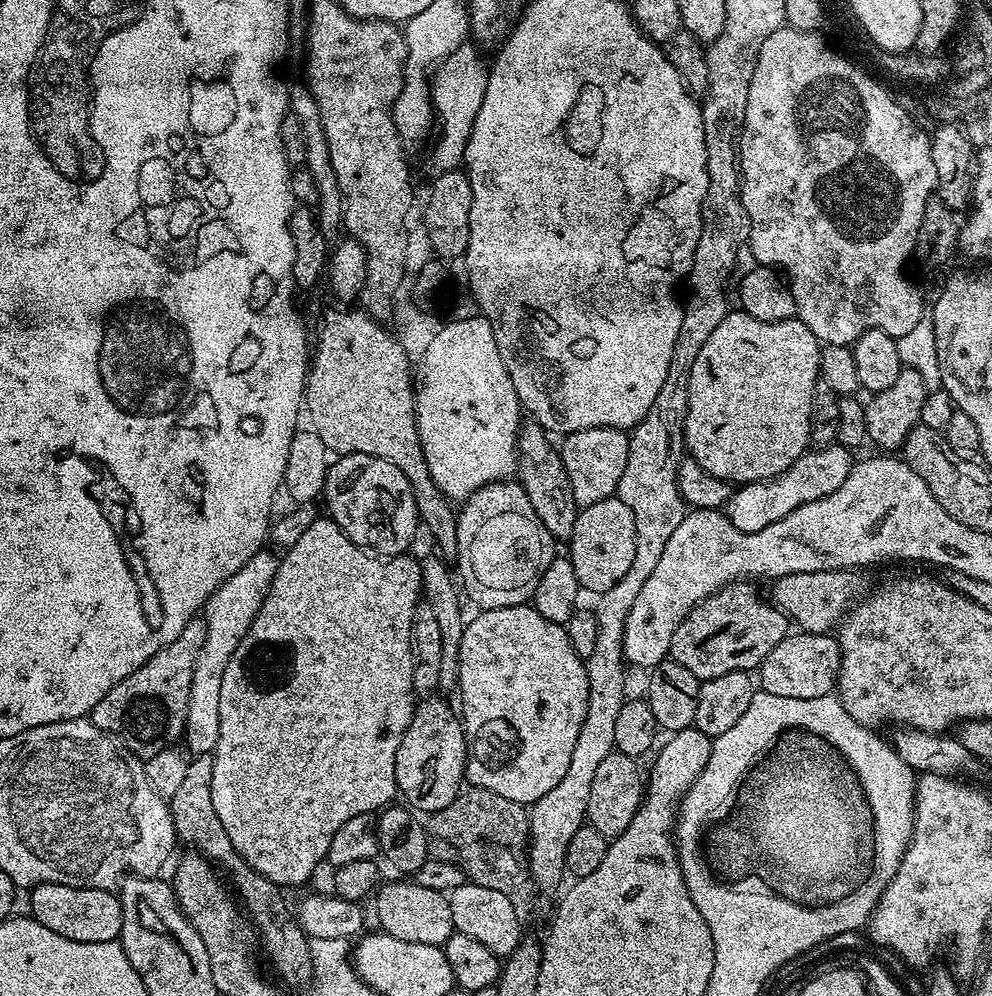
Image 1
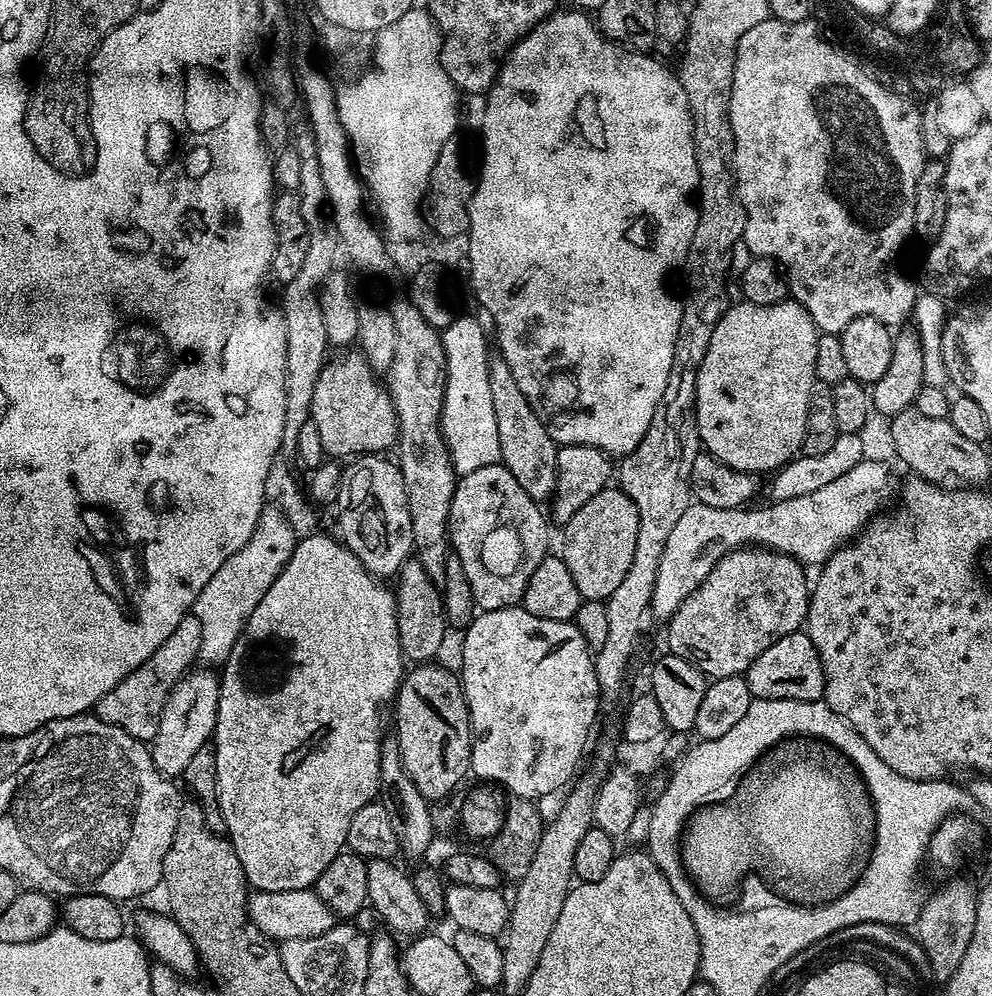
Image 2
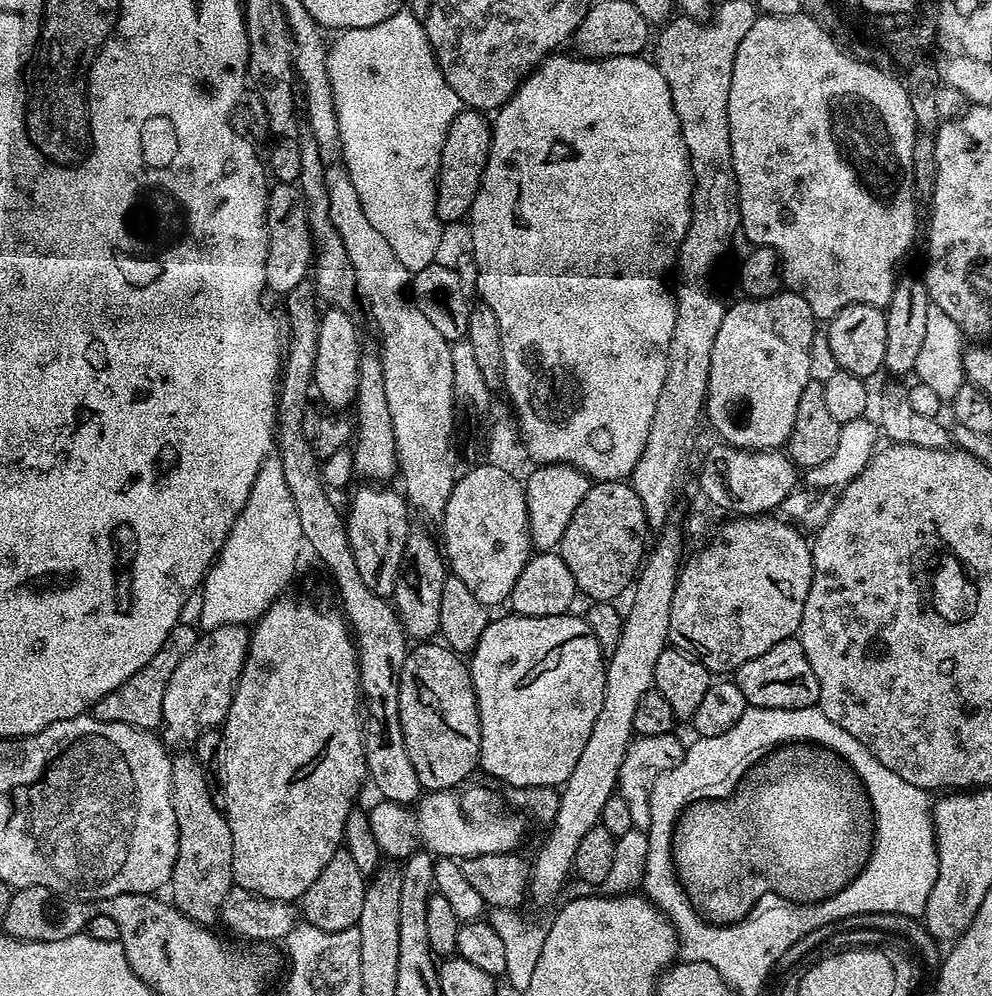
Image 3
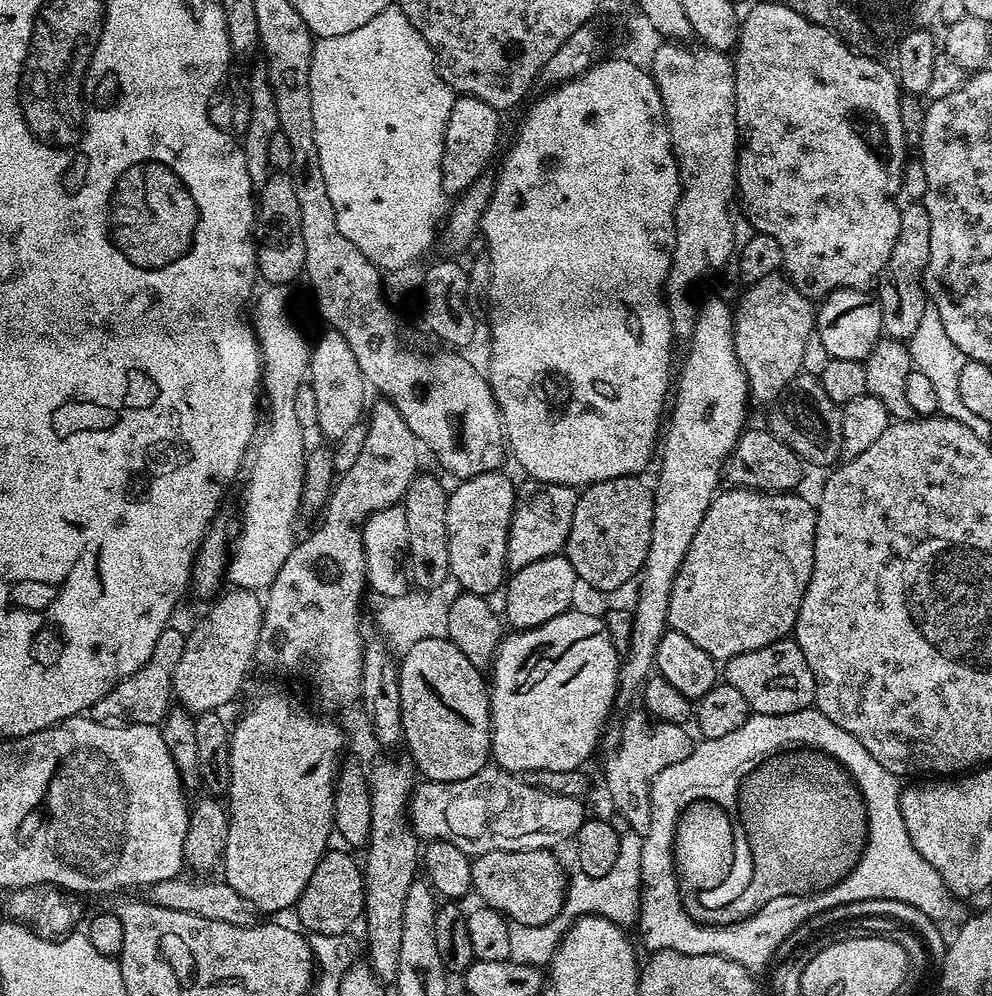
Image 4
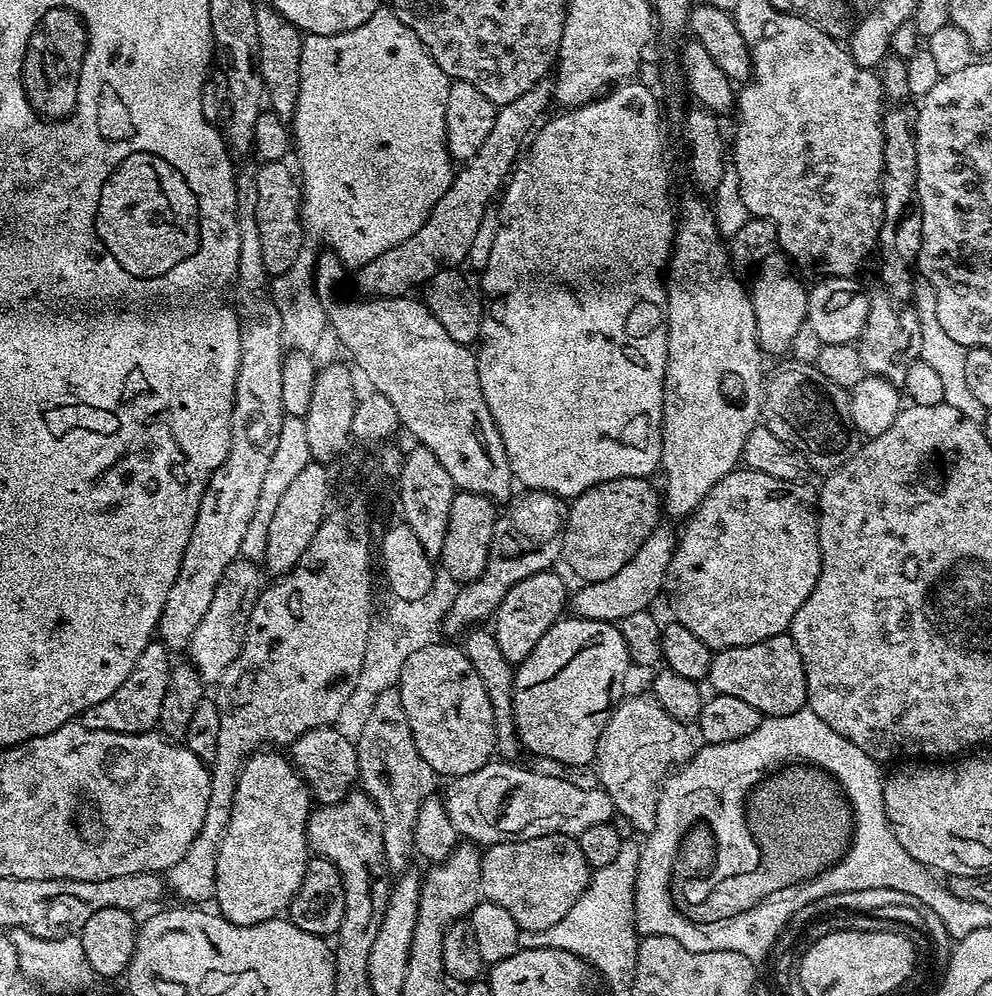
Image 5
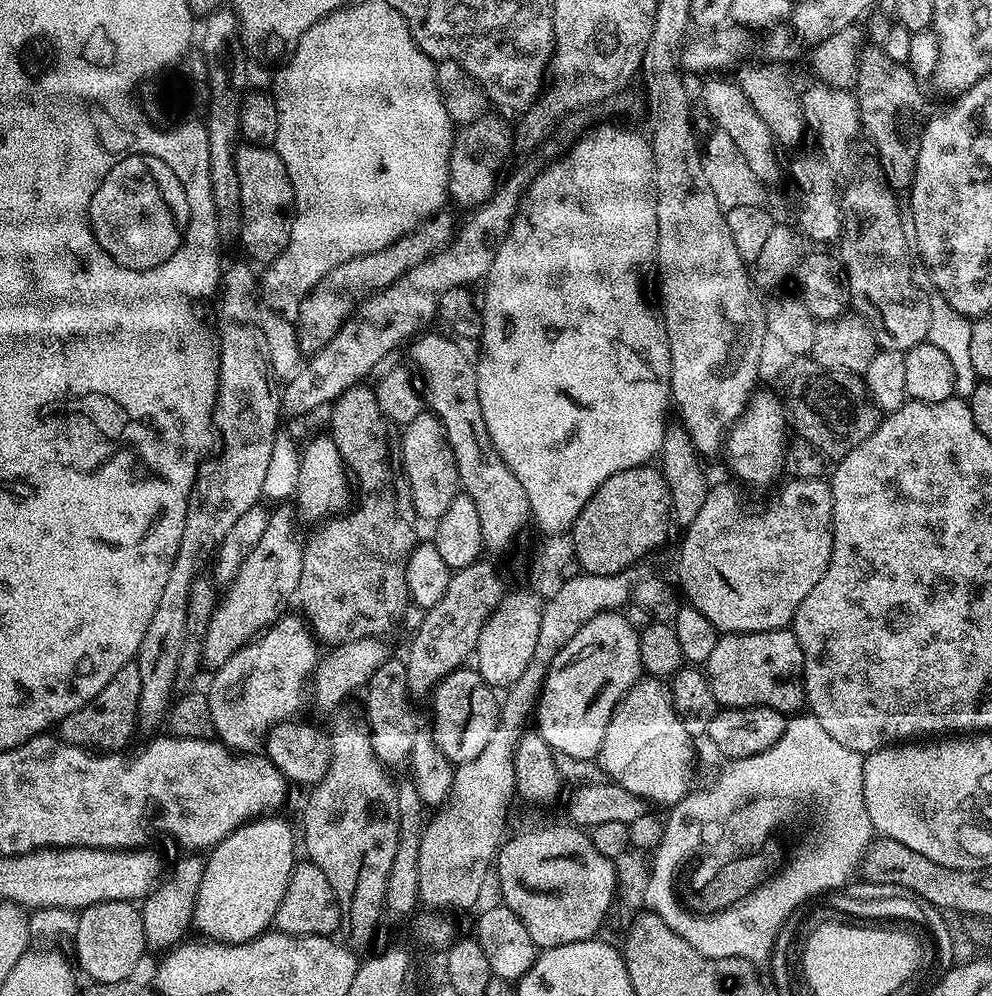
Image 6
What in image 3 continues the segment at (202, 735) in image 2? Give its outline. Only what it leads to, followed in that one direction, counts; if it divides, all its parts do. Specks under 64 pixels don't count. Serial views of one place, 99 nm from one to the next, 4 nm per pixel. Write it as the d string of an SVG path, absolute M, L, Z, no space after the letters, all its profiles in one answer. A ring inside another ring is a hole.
M239 624L211 629L199 637L195 649L178 662L178 670L170 674L166 694L162 698L162 739L165 745L192 746L200 735L223 725L232 704L232 693L244 659L248 656L250 632Z

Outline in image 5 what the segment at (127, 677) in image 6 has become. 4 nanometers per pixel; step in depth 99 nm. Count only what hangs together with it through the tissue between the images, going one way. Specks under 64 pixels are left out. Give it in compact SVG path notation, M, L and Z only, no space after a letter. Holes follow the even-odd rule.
M159 642L148 644L134 670L130 670L130 678L126 678L126 682L122 682L122 686L118 686L118 690L114 690L110 698L102 698L102 702L81 712L79 723L85 724L90 730L110 730L118 734L153 731L160 723L162 697L166 695L166 682L171 672L168 649Z

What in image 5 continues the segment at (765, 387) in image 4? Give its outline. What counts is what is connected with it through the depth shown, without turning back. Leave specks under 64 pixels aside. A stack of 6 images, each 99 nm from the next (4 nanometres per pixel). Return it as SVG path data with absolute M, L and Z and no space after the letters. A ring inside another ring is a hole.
M779 250L770 254L770 258L755 269L756 281L750 284L750 295L756 311L760 346L765 353L787 353L794 342L794 334L805 327L808 319L808 288L796 277L795 270L793 261Z

